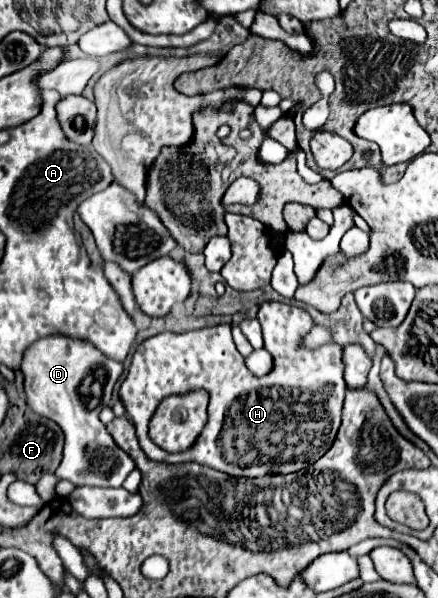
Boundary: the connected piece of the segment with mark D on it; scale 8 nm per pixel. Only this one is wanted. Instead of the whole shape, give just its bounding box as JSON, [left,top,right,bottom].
[21,334,135,488]

